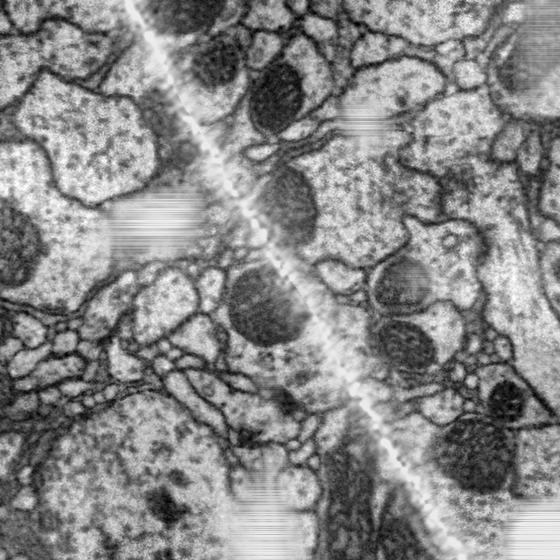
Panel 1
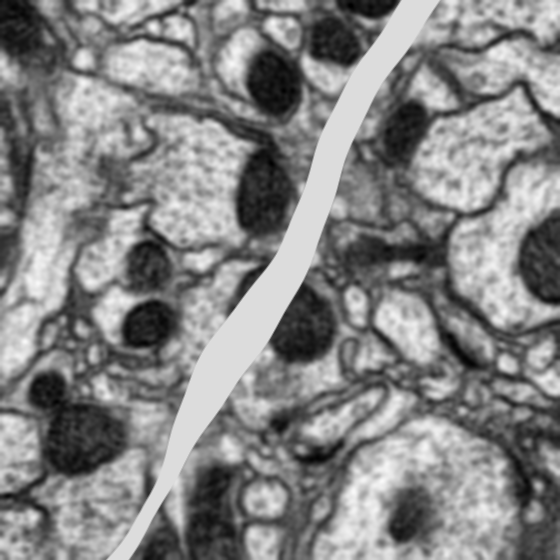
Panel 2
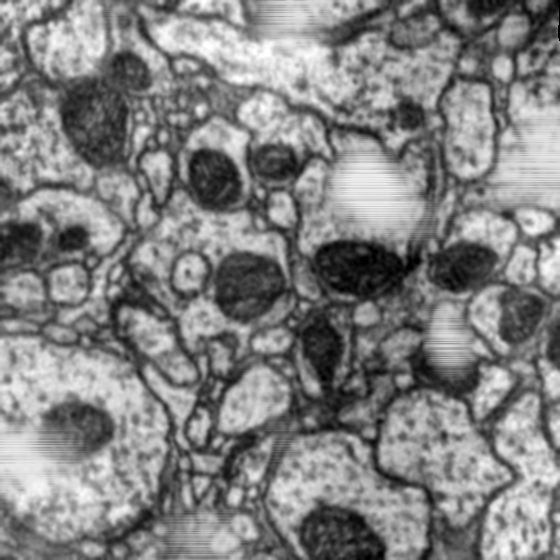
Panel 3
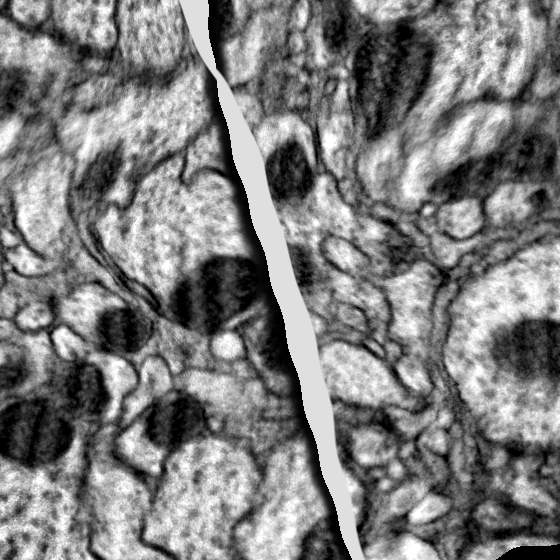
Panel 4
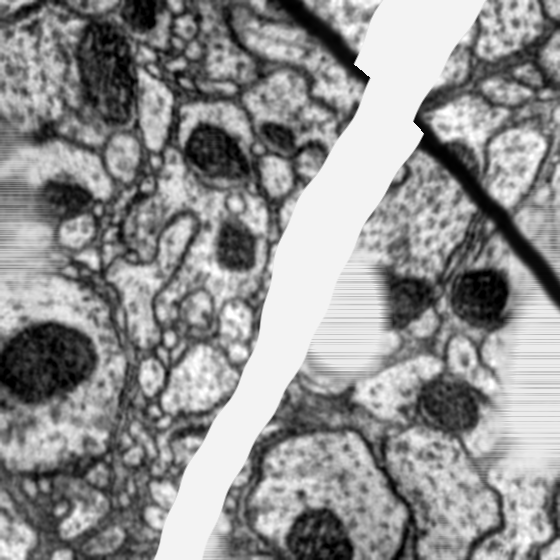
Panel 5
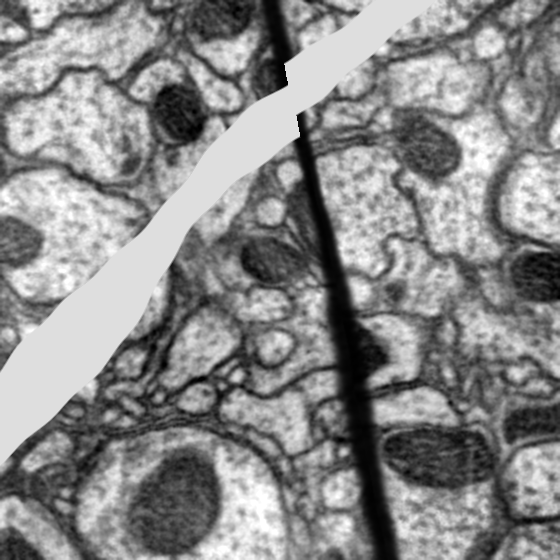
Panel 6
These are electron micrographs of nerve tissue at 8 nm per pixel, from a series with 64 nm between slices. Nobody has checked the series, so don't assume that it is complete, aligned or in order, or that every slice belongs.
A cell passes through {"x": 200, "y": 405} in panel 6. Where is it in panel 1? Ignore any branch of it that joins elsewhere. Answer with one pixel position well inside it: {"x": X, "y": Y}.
{"x": 124, "y": 368}

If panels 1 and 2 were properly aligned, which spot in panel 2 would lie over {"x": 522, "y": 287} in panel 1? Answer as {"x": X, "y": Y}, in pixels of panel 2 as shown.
{"x": 31, "y": 271}

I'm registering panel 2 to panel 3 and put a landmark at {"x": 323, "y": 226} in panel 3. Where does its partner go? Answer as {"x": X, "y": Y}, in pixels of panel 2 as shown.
{"x": 219, "y": 223}

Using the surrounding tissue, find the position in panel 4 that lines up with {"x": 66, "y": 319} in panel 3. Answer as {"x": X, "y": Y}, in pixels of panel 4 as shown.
{"x": 483, "y": 247}

